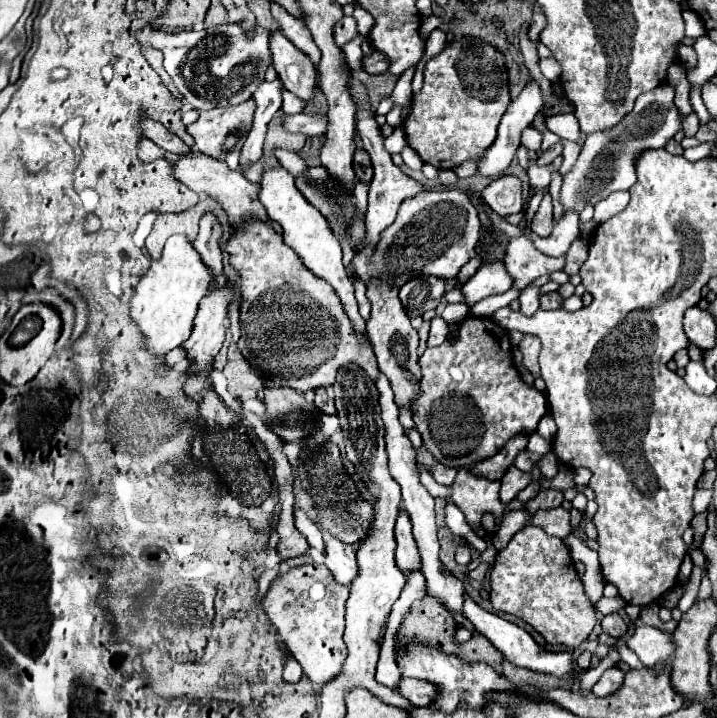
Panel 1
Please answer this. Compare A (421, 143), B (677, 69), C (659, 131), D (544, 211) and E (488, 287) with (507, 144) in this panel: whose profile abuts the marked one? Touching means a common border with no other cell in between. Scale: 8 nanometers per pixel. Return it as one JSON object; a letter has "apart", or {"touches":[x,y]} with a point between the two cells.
{"A":{"touches":[497,127]},"B":"apart","C":"apart","D":"apart","E":"apart"}

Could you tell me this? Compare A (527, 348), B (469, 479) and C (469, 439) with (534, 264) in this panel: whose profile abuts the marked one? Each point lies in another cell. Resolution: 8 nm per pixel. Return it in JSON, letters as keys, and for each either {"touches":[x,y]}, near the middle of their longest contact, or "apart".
{"A":"apart","B":"apart","C":"apart"}

